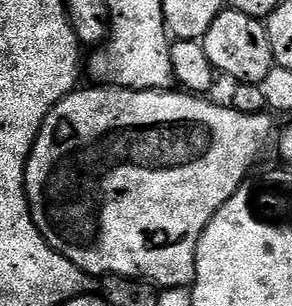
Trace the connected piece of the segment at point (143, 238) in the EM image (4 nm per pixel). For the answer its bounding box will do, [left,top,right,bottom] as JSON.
[24,85,274,289]

